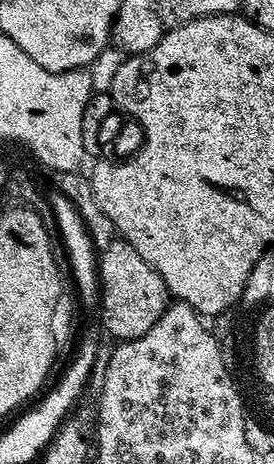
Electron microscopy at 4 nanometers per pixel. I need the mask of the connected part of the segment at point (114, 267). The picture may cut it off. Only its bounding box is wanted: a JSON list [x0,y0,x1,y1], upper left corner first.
[97,240,168,340]

